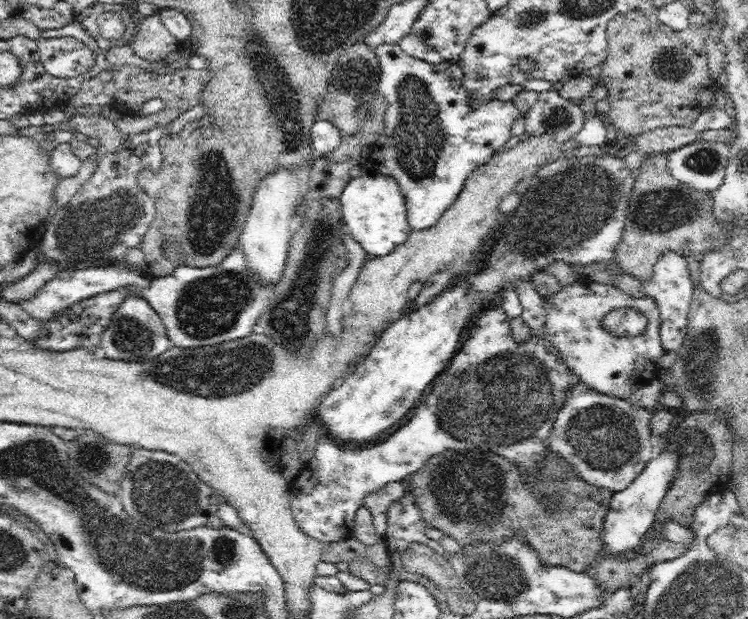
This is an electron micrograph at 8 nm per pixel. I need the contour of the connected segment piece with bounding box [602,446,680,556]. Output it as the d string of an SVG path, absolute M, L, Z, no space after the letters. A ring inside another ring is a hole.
M668 446L655 453L651 462L624 490L613 493L609 510L603 521L603 552L602 555L623 556L624 552L641 549L643 541L655 522L663 496L668 490L673 476L678 472L679 454L675 446Z

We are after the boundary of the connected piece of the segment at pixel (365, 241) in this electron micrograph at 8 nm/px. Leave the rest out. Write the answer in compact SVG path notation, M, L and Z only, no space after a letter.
M362 168L358 177L351 178L340 196L345 231L360 244L368 257L387 256L406 242L411 234L406 211L406 199L396 180L385 174Z

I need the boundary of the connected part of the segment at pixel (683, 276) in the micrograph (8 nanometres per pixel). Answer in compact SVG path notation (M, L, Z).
M666 252L653 267L652 278L644 280L642 284L642 293L651 296L657 304L660 311L661 332L660 340L662 341L665 351L674 350L678 352L684 344L688 318L690 317L689 308L693 300L694 285L688 272L687 258L676 252Z

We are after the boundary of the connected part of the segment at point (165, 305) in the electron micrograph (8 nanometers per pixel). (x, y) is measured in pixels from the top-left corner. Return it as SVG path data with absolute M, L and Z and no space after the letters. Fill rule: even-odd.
M236 246L216 267L194 268L179 265L168 276L152 278L148 288L142 289L139 295L144 297L152 309L159 314L172 346L196 348L233 341L253 334L253 327L264 312L264 308L273 303L274 285L259 282L259 278L246 267L246 257L242 249Z

